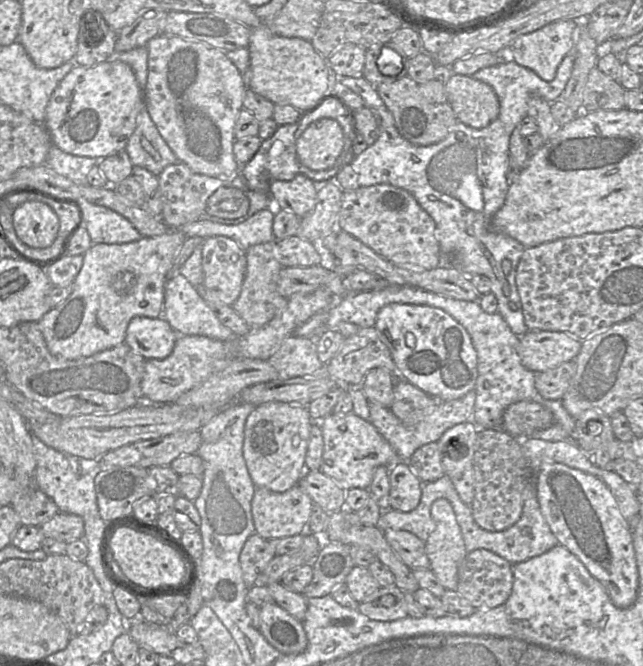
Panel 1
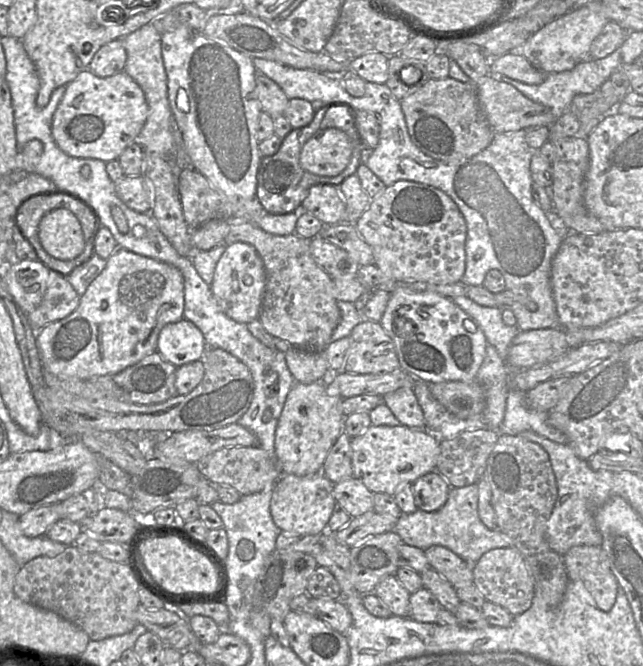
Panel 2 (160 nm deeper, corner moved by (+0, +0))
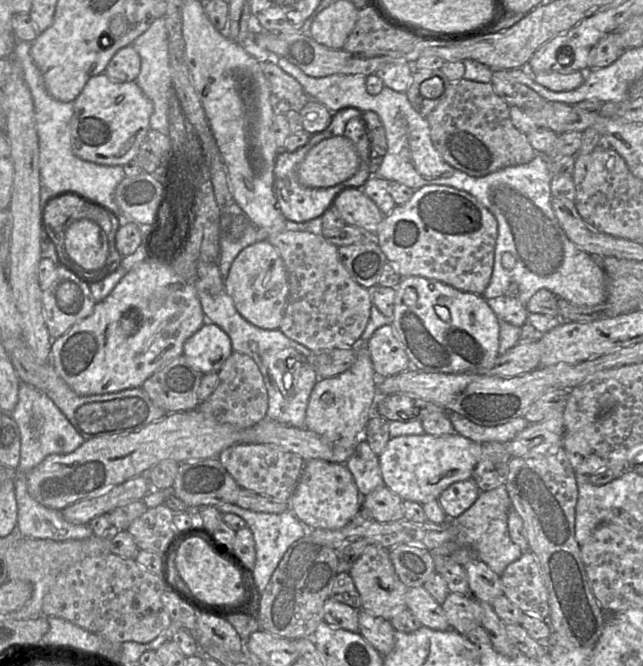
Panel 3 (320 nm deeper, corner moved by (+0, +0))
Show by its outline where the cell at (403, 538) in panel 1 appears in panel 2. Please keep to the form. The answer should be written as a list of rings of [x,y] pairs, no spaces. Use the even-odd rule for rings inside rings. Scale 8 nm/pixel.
[[[442,546],[424,550],[430,567],[448,580],[456,589],[473,585],[473,565],[467,564],[454,552]]]

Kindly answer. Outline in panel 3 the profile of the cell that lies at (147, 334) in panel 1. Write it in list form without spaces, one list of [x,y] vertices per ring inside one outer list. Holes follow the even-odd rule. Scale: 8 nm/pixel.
[[[205,322],[185,341],[182,357],[203,374],[218,373],[232,352],[231,340],[227,333],[219,326]]]

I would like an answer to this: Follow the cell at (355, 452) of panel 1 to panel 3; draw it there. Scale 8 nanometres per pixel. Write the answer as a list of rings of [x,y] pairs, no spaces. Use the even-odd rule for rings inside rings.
[[[424,433],[390,438],[378,460],[385,487],[403,500],[423,504],[437,500],[451,484],[471,479],[481,454],[481,444],[461,435]]]

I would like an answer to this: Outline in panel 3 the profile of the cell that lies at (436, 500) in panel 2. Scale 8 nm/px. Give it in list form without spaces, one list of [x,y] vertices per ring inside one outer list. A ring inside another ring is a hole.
[[[473,480],[459,481],[446,488],[437,498],[437,502],[449,519],[454,519],[474,504],[480,492]]]

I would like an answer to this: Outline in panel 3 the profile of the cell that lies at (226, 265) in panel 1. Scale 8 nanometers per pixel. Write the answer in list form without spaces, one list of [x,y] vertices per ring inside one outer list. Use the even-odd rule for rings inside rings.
[[[269,241],[244,248],[233,261],[224,284],[225,292],[248,322],[266,330],[279,329],[289,295],[288,275],[279,251]]]

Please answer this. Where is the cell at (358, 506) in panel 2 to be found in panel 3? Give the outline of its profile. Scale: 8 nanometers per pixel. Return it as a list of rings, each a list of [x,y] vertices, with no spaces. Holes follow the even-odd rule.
[[[382,486],[363,496],[361,505],[370,511],[372,520],[385,523],[404,519],[402,502],[397,494]]]

